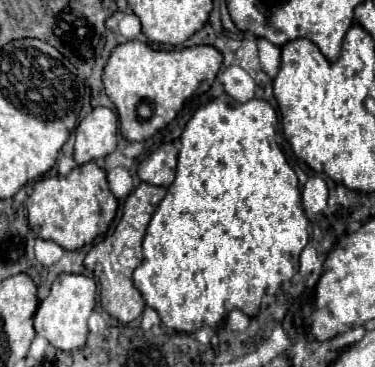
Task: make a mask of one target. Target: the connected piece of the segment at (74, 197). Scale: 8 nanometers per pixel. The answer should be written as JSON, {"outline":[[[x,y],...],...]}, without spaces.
{"outline":[[[88,162],[76,166],[68,176],[50,176],[38,180],[32,188],[26,208],[28,224],[38,238],[52,240],[64,250],[80,250],[108,230],[116,216],[118,202],[108,188],[106,172],[100,170],[96,162]]]}

